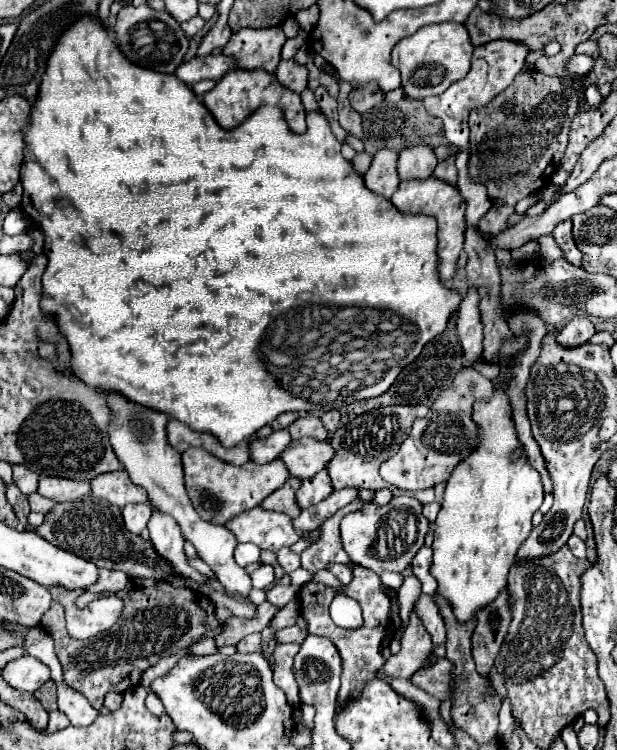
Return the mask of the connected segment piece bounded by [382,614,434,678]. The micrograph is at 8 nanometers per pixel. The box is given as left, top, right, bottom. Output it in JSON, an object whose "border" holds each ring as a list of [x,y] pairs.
{"border":[[[410,614],[410,624],[402,636],[402,650],[386,660],[382,672],[392,678],[410,678],[418,668],[430,662],[432,650],[430,634],[420,624],[420,618]]]}

